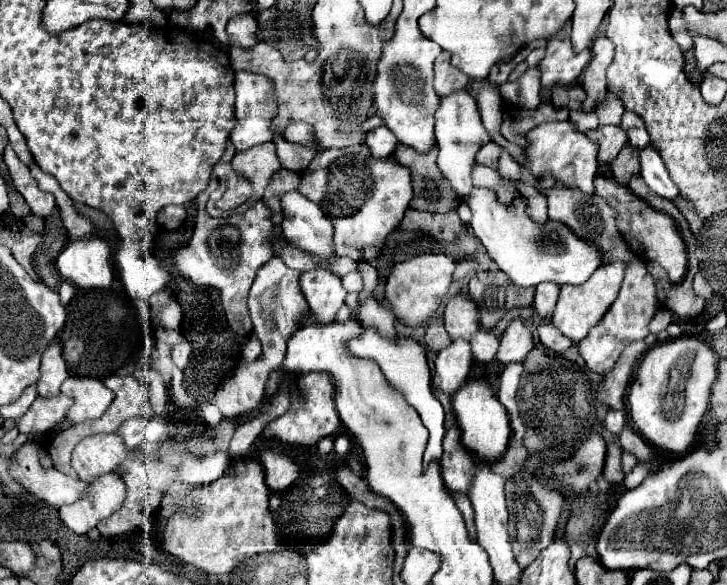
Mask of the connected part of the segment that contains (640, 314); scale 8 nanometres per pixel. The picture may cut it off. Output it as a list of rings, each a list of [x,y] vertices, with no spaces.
[[[633,260],[627,264],[625,280],[623,280],[617,300],[605,312],[603,320],[595,328],[591,328],[591,332],[581,342],[577,342],[579,354],[585,360],[587,368],[597,374],[609,372],[623,350],[623,340],[643,340],[649,334],[647,326],[655,310],[657,310],[657,296],[655,296],[653,278],[647,272],[647,266],[643,260]]]

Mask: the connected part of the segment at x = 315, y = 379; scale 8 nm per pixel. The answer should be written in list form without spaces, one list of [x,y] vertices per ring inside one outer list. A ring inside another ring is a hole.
[[[309,372],[297,378],[297,388],[301,396],[301,414],[295,414],[295,402],[287,410],[285,416],[269,422],[263,430],[267,438],[279,438],[287,444],[301,444],[301,446],[315,446],[319,438],[331,436],[339,428],[339,414],[333,406],[333,382],[327,372]]]

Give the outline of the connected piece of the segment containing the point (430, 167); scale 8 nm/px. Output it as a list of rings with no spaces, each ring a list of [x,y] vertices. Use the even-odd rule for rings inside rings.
[[[399,144],[393,152],[393,158],[411,170],[411,208],[427,212],[449,212],[461,204],[461,198],[455,196],[455,192],[451,192],[449,182],[437,168],[435,146],[429,152],[415,152],[415,148]]]

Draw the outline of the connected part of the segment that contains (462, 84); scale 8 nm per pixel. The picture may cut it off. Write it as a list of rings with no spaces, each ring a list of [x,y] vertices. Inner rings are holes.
[[[441,52],[441,56],[435,60],[435,90],[439,96],[447,96],[469,86],[467,76],[451,66],[449,56],[449,52]]]

